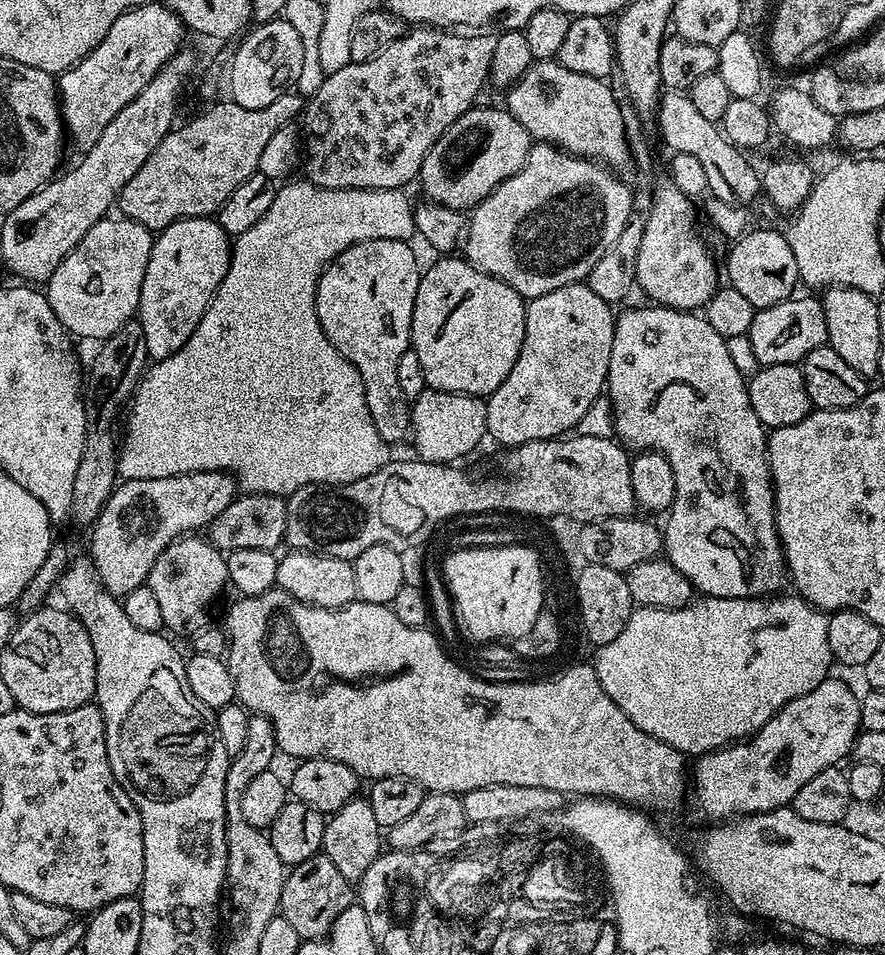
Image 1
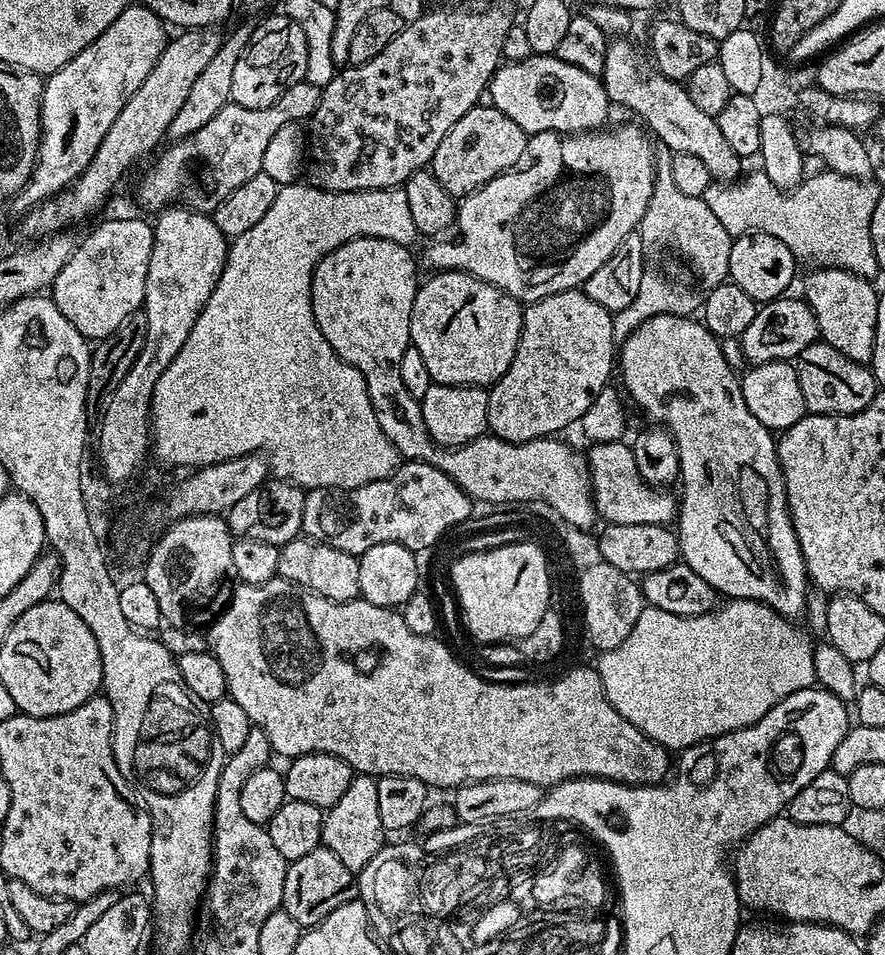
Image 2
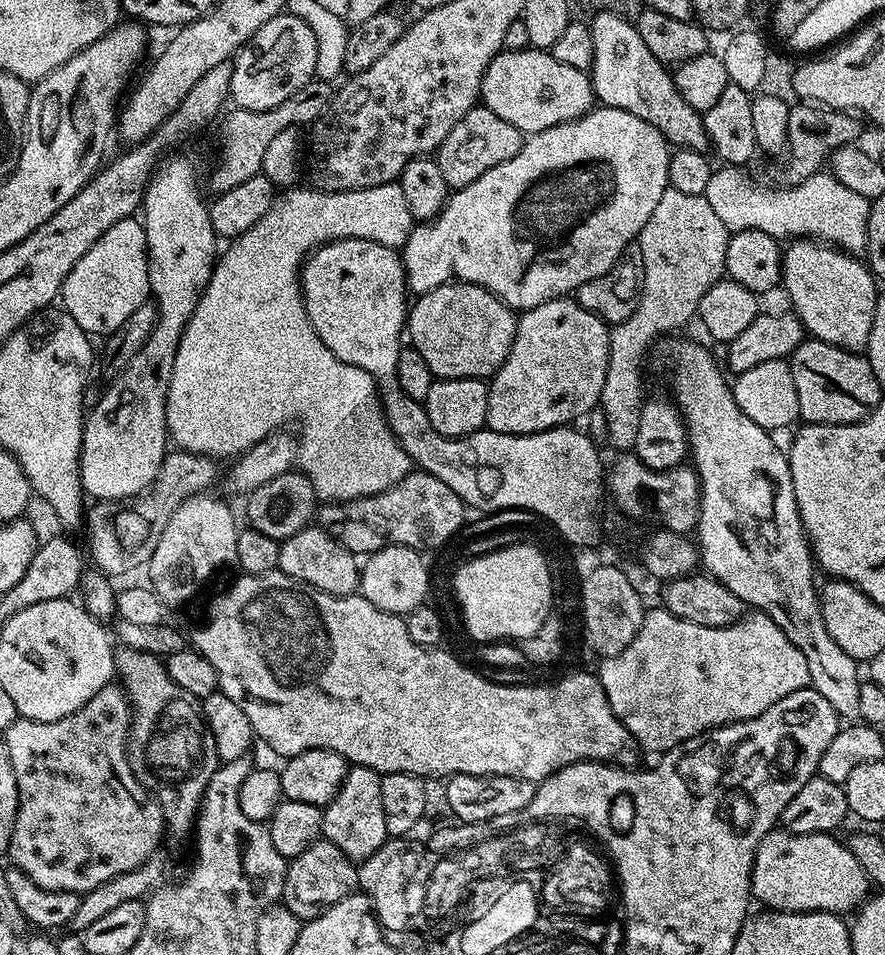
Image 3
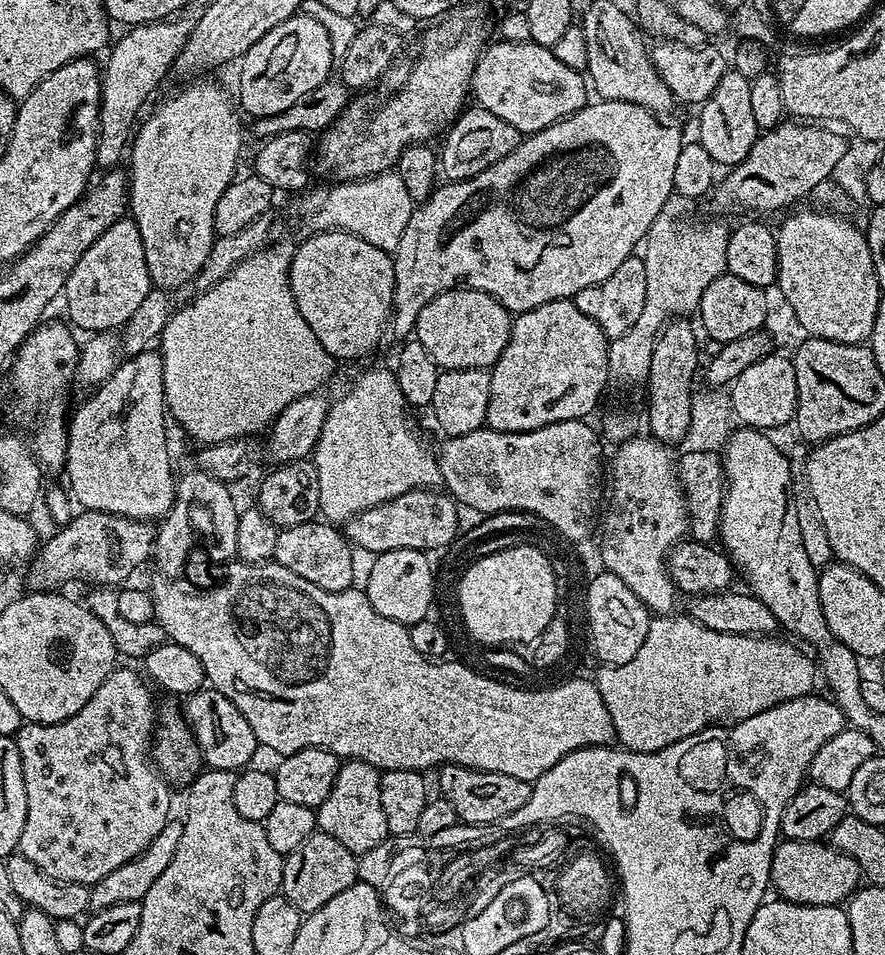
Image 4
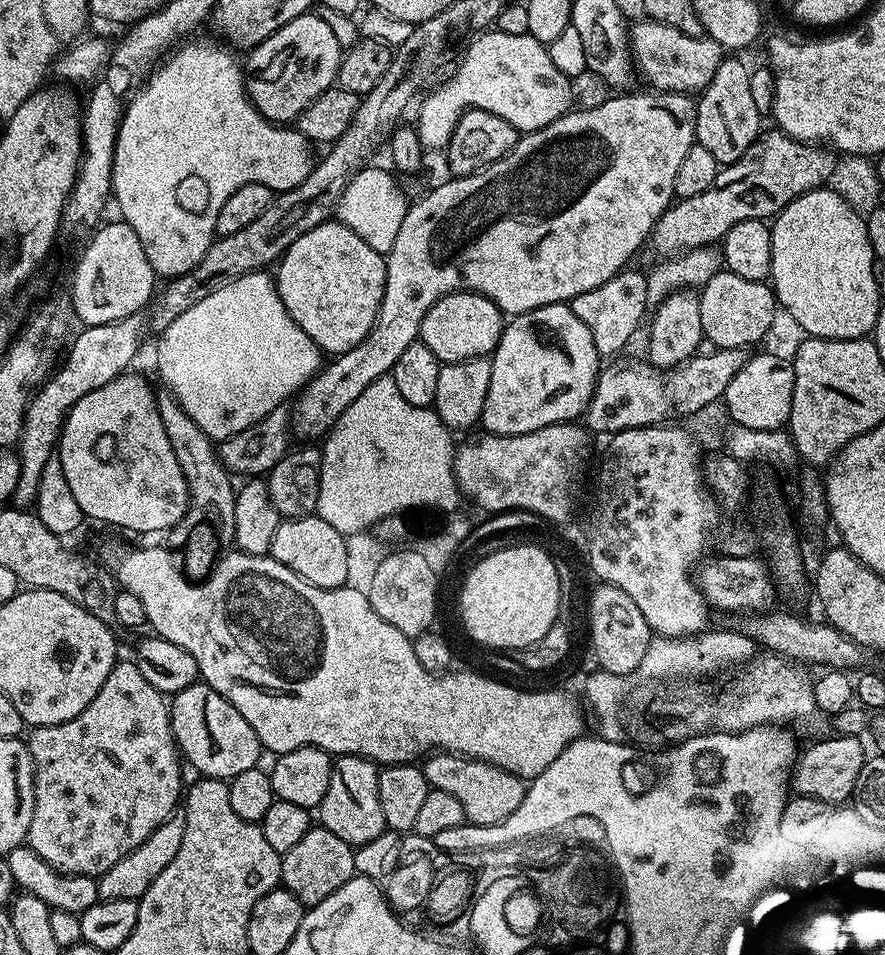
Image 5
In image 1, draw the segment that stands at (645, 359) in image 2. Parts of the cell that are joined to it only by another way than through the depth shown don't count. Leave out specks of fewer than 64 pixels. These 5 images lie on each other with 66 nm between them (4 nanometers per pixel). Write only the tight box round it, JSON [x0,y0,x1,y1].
[606,306,786,598]

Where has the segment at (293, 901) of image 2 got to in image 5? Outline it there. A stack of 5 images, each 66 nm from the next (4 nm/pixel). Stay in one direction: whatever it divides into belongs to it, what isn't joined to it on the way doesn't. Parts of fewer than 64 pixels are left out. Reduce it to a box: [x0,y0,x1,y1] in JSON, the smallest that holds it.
[280,826,356,906]

